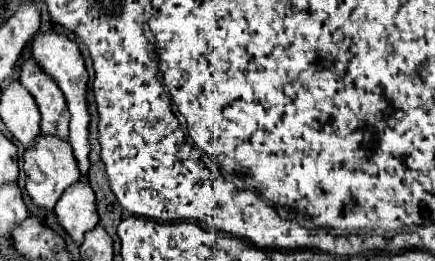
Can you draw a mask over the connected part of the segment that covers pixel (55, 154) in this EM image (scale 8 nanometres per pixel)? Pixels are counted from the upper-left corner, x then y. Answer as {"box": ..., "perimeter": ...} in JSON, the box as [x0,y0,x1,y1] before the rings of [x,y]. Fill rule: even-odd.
{"box":[24,134,80,212],"perimeter":[[[42,134],[36,138],[34,148],[30,148],[24,154],[24,172],[26,172],[28,196],[32,198],[36,208],[42,208],[46,212],[54,212],[54,206],[60,200],[60,196],[66,192],[66,188],[70,188],[74,182],[80,180],[80,170],[70,144],[60,138],[48,138]]]}

